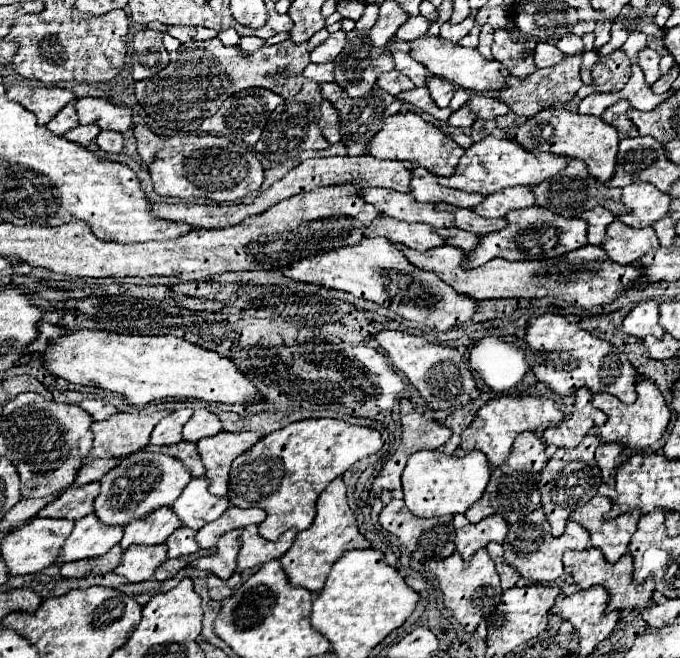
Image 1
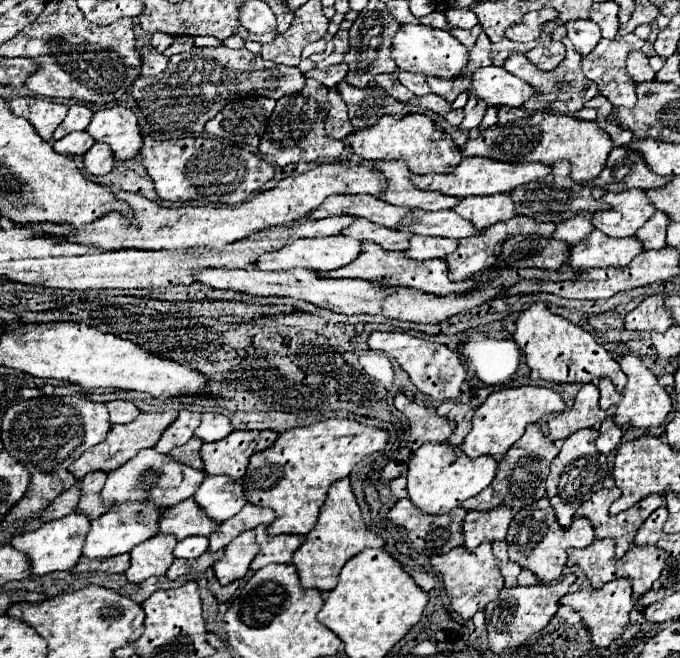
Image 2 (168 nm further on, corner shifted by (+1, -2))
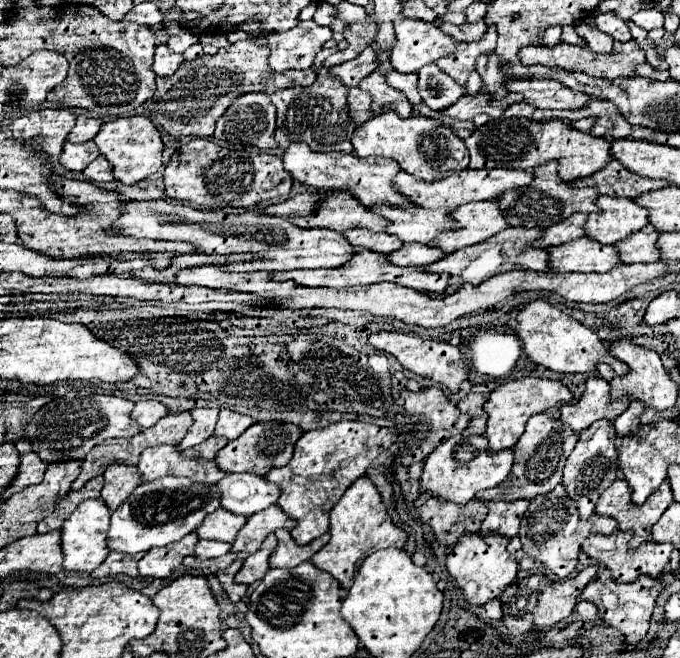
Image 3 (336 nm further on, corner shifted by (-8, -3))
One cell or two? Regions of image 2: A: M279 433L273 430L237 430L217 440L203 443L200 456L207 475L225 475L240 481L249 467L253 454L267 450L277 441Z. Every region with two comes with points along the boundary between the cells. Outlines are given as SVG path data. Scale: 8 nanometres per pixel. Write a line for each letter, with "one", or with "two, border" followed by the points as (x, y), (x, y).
A: one

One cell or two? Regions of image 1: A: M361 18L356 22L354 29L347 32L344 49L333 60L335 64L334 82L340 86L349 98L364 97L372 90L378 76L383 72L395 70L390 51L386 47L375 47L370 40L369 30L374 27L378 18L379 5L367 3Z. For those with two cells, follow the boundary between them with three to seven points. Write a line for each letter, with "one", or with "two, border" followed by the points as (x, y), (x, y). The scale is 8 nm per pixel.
A: one

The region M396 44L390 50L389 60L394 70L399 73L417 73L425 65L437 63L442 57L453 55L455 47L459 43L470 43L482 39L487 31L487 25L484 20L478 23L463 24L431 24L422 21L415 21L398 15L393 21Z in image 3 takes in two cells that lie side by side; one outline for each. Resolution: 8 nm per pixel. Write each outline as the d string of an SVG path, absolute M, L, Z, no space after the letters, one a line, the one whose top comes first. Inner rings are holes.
M398 15L397 19L394 19L393 25L396 44L389 52L389 60L394 70L399 73L417 73L425 65L436 64L438 59L453 55L455 47L459 46L459 42L441 31L436 23L415 21L404 15Z
M484 20L478 23L463 24L439 24L439 29L446 35L450 35L456 42L470 43L482 39L487 31L487 25Z

